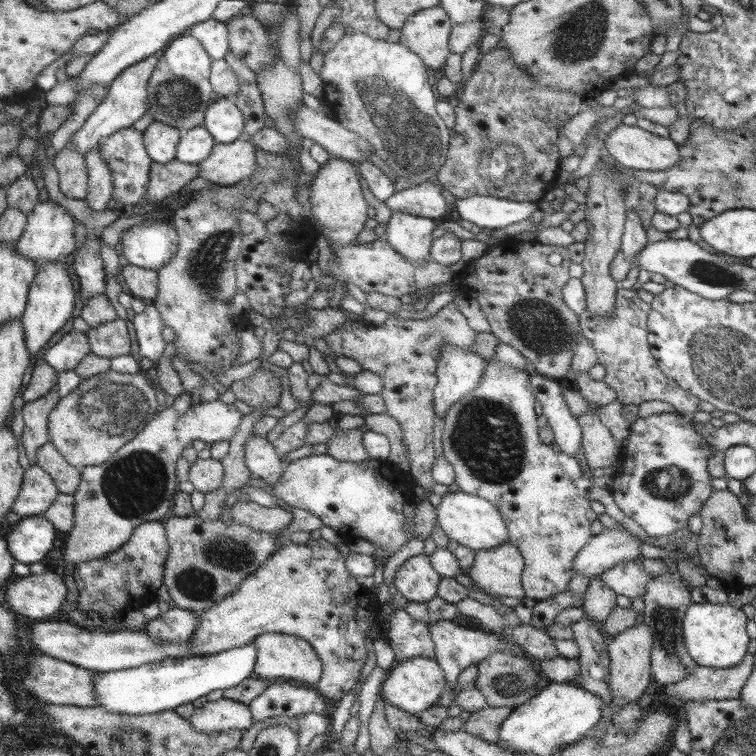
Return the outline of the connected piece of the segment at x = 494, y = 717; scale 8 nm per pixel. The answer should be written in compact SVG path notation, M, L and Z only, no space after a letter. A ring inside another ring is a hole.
M487 704L482 710L473 712L471 717L464 721L461 729L474 736L482 737L484 740L498 743L500 727L513 709L509 706L493 707Z

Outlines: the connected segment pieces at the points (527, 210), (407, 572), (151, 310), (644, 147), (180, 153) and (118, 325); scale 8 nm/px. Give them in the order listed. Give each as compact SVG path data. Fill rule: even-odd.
M477 194L470 198L456 198L456 206L461 218L486 231L524 222L536 210L541 209L540 204L541 201L520 202Z
M425 554L407 559L404 565L400 566L400 569L395 572L395 577L393 578L393 583L398 593L405 596L409 602L416 603L430 602L430 600L438 596L440 582L442 582L440 573L435 571L435 567L431 564L431 560Z
M148 305L142 313L136 314L132 322L137 334L139 353L152 362L158 362L167 346L162 338L162 328L166 326L162 313L154 305Z
M618 124L604 141L605 152L623 169L663 171L679 163L679 147L664 138L636 126Z
M202 125L183 132L175 158L186 164L199 165L215 149L216 140Z
M120 318L92 327L86 333L91 352L109 359L130 355L132 344L126 328L126 320Z

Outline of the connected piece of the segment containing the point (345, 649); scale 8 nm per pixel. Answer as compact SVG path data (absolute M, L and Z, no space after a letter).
M310 538L309 542L304 545L296 545L290 542L286 547L279 547L277 551L274 551L272 556L263 562L263 566L260 570L254 572L254 574L248 575L246 580L240 583L238 590L226 596L226 598L222 600L222 602L218 602L216 606L208 608L205 613L199 614L200 622L198 626L196 626L194 634L192 634L190 640L188 640L189 654L191 654L192 657L215 655L219 652L224 652L231 648L238 648L239 646L251 643L255 638L258 638L258 636L264 633L279 632L280 634L298 636L302 638L302 640L307 640L315 648L315 651L319 655L319 659L323 663L323 676L314 686L317 693L323 696L327 702L340 701L344 695L347 695L353 690L356 685L356 680L360 678L360 670L362 670L364 660L366 660L366 654L368 654L368 650L366 650L366 646L364 646L364 644L366 644L364 632L369 630L373 625L380 624L380 626L382 626L382 624L384 624L384 620L379 620L380 605L374 598L370 598L370 590L368 594L362 594L364 588L356 582L356 579L357 578L352 578L350 572L348 572L346 567L346 556L340 553L334 544L326 542L323 538L319 540Z

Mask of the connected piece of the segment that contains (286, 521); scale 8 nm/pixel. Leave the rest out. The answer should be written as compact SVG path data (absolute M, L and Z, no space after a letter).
M248 499L243 504L236 502L230 513L234 522L266 533L278 533L292 523L290 510L280 507L264 508Z

